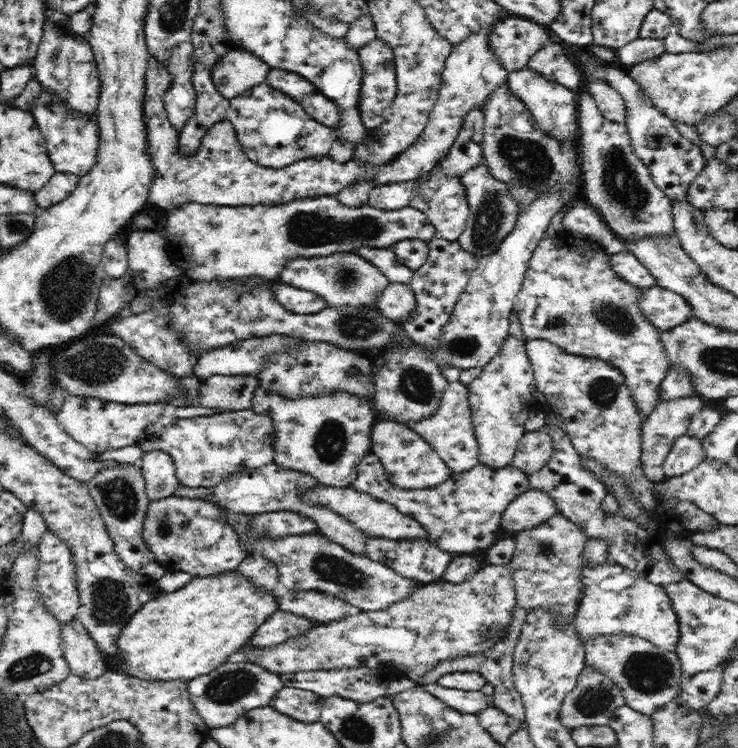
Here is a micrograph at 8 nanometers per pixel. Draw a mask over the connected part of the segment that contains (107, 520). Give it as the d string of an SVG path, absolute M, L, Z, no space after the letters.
M108 463L87 480L87 485L120 561L140 575L148 575L156 580L160 578L165 570L148 549L143 537L143 526L151 500L145 491L145 478L141 473L140 463L114 463L113 465Z

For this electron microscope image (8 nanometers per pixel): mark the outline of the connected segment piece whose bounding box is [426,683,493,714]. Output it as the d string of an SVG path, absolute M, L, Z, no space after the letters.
M435 683L426 687L432 695L446 701L448 706L463 713L477 714L493 706L492 698L481 690L464 691L458 688L445 688Z

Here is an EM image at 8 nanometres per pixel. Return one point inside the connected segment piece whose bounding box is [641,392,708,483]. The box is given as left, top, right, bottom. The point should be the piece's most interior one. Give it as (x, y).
(671, 418)

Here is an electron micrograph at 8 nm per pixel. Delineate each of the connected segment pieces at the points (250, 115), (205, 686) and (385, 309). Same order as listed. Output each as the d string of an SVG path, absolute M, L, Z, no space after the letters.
M266 82L256 84L254 88L230 99L226 119L233 124L243 153L252 162L259 164L260 168L282 168L304 157L328 154L332 142L339 137L338 130L328 129L324 124L308 115L308 112L292 96L278 88L273 88Z
M252 660L228 661L220 664L216 670L190 680L189 694L204 724L209 729L220 729L236 724L246 712L268 705L271 697L283 686L278 673L269 671L260 663Z
M389 281L375 296L374 306L384 315L402 322L416 304L411 286L406 281Z

